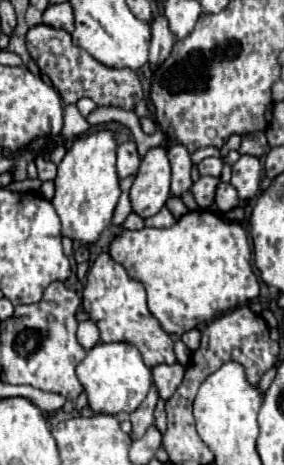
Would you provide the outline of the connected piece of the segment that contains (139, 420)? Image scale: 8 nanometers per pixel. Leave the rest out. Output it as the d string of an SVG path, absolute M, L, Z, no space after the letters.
M156 386L150 388L148 396L144 398L144 402L130 414L130 422L132 422L132 440L138 440L138 436L142 436L142 432L146 432L146 428L154 426L154 408L158 402L158 390Z

